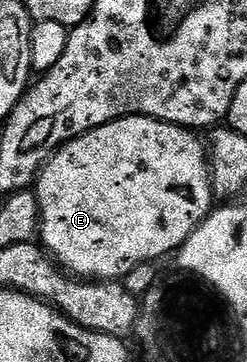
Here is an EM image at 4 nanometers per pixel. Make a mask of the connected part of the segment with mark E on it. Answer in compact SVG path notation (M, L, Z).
M121 117L118 121L107 123L98 129L92 129L62 145L44 165L41 166L35 182L37 202L41 208L39 241L50 257L70 274L82 279L99 281L116 281L124 279L136 265L147 265L160 262L160 257L168 253L176 254L187 238L196 231L209 216L215 205L213 195L213 179L209 167L206 146L196 132L184 129L182 125L173 125L170 121L157 121L153 117Z

